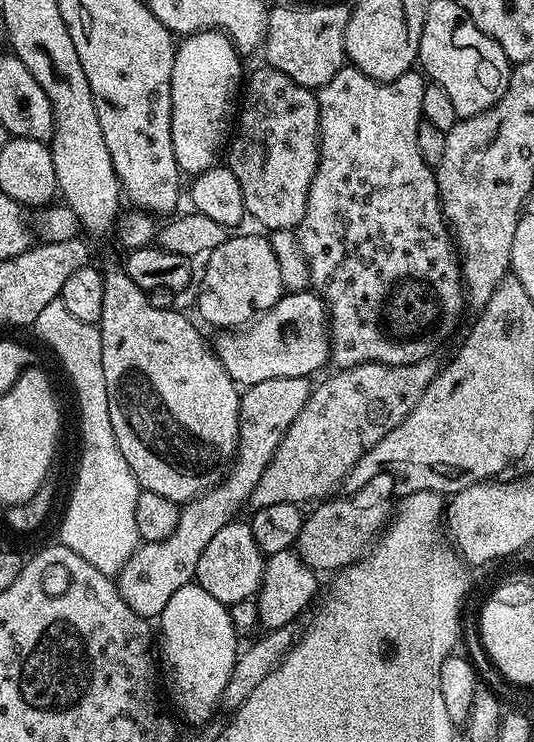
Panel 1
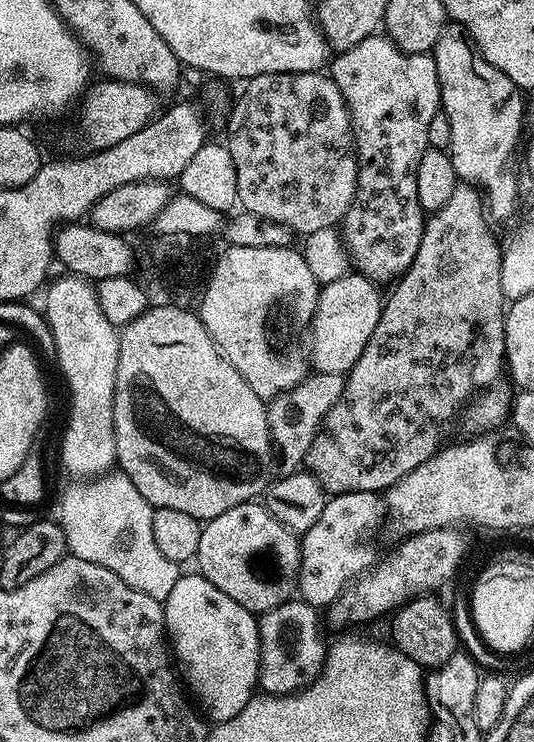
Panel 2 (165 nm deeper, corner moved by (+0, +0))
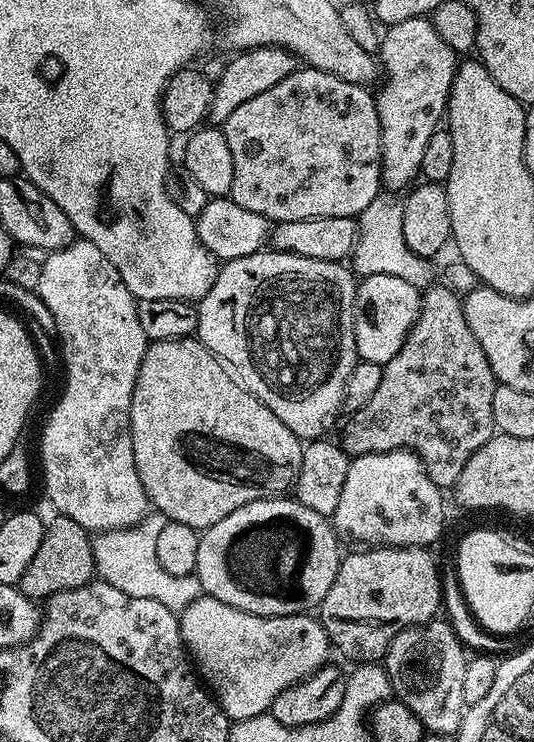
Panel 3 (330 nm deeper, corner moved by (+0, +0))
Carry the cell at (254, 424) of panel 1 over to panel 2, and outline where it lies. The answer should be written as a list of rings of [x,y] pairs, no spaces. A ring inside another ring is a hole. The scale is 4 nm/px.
[[[316,372],[309,375],[298,386],[286,390],[282,395],[275,396],[267,401],[268,429],[272,435],[272,443],[284,455],[288,466],[300,466],[308,459],[308,451],[326,418],[330,414],[330,406],[342,398],[344,389],[345,373],[330,374],[329,372]]]

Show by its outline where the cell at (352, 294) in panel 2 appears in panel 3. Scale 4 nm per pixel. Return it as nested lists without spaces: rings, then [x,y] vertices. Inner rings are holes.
[[[370,274],[356,285],[356,317],[354,318],[354,342],[360,360],[375,364],[388,364],[402,342],[410,334],[422,307],[421,289],[415,288],[406,278],[394,278],[394,274]]]

